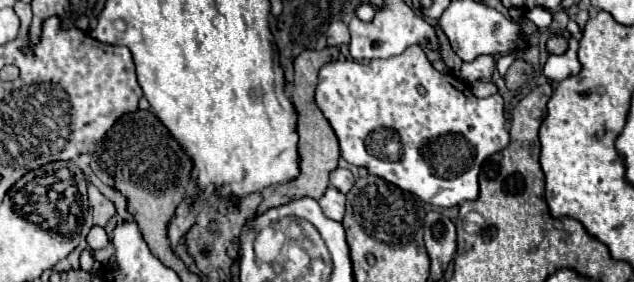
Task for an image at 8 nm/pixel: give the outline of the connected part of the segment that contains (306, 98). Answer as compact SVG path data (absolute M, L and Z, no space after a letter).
M327 49L323 51L303 51L295 61L295 79L293 79L293 95L291 95L291 103L297 111L297 135L299 135L299 175L287 183L279 183L273 189L269 189L257 209L257 213L263 213L269 207L277 207L277 205L285 205L287 201L293 199L301 199L301 197L313 197L319 199L325 189L329 187L329 173L331 169L337 167L339 161L339 145L337 145L337 137L329 125L329 121L323 117L323 113L319 113L319 107L315 105L315 85L317 85L317 75L319 69L323 65L331 63L331 55Z

